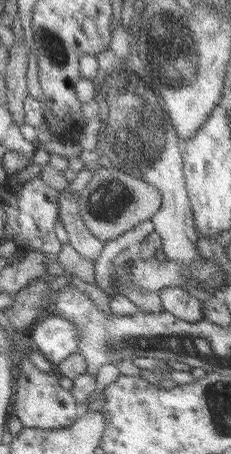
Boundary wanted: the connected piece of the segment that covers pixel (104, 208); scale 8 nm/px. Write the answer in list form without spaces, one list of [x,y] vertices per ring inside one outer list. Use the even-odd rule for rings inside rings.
[[[98,165],[75,201],[83,225],[94,238],[104,243],[133,229],[138,223],[149,220],[160,208],[161,196],[156,188],[143,180],[124,174],[114,167]]]

